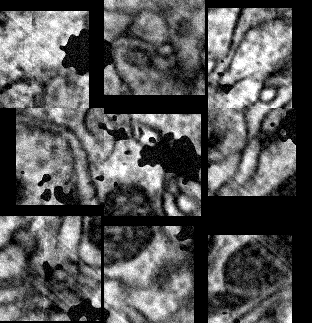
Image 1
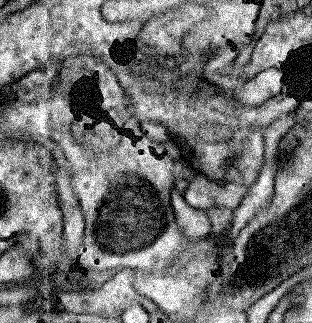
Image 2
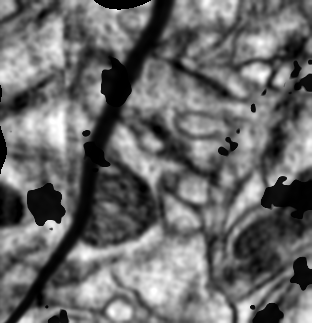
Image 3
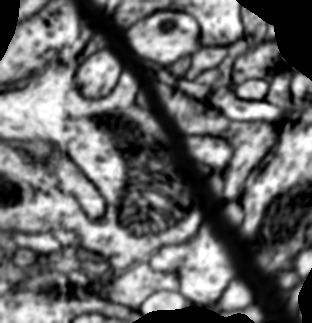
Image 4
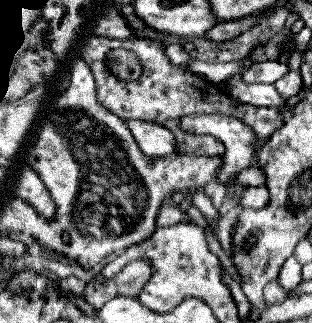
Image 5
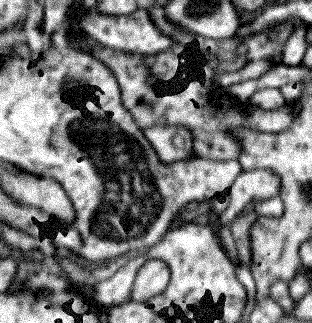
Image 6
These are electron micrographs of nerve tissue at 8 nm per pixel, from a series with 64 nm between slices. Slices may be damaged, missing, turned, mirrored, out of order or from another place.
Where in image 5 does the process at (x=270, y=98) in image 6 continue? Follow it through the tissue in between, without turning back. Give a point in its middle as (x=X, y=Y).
(x=258, y=95)

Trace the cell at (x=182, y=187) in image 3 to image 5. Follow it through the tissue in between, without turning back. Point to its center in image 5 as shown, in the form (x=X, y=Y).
(x=199, y=199)

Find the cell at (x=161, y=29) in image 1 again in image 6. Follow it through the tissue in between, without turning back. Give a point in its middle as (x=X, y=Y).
(x=211, y=14)

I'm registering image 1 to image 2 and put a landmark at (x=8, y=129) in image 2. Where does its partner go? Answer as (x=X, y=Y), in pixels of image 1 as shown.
(x=24, y=118)

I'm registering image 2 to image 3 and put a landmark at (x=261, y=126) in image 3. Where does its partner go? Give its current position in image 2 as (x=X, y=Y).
(x=272, y=131)

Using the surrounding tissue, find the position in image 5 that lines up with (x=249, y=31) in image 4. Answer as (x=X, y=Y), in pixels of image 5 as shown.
(x=268, y=11)

